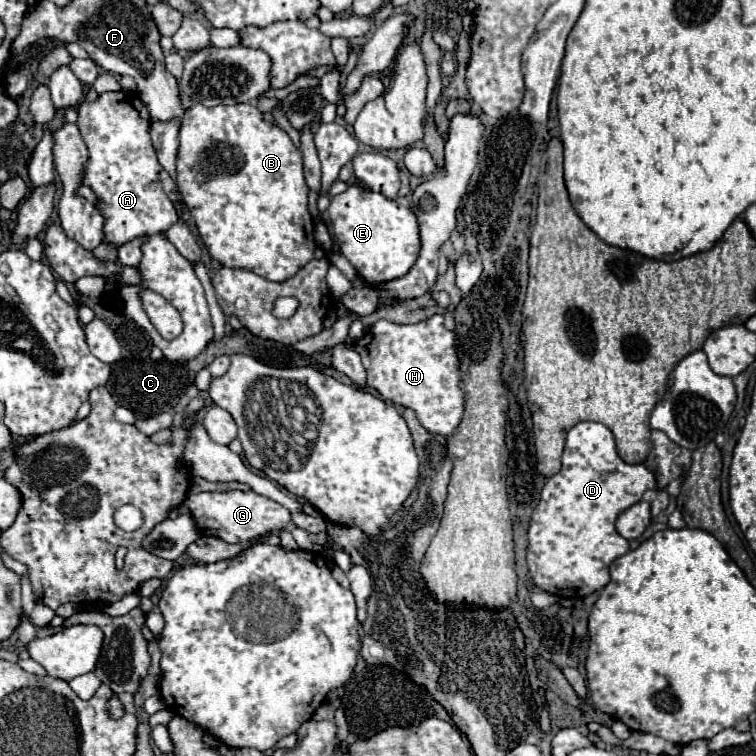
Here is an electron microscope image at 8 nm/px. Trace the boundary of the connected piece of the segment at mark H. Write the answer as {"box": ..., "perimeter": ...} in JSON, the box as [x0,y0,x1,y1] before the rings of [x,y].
{"box":[344,313,464,437],"perimeter":[[[442,313],[416,325],[396,325],[382,319],[364,337],[346,339],[344,345],[362,357],[368,387],[376,389],[386,403],[412,409],[428,433],[446,437],[460,425],[464,415],[460,359],[456,353],[456,335],[444,327]]]}

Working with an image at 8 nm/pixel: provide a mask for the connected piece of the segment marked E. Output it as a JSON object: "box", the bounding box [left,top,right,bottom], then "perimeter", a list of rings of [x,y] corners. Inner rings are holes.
{"box":[328,185,422,287],"perimeter":[[[350,185],[342,195],[332,197],[328,217],[332,221],[334,241],[340,247],[340,253],[370,287],[380,287],[404,277],[418,259],[422,243],[414,211],[382,193],[368,191],[362,185]]]}

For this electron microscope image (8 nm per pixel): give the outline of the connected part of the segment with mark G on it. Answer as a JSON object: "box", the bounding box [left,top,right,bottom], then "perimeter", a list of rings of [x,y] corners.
{"box":[186,491,290,543],"perimeter":[[[232,491],[232,493],[218,493],[212,497],[210,493],[196,493],[186,497],[186,507],[190,509],[202,535],[214,535],[224,541],[226,541],[226,535],[230,535],[230,541],[234,543],[280,531],[290,523],[290,511],[286,507],[282,507],[280,503],[268,497],[256,495],[254,491],[248,491],[248,493]]]}

